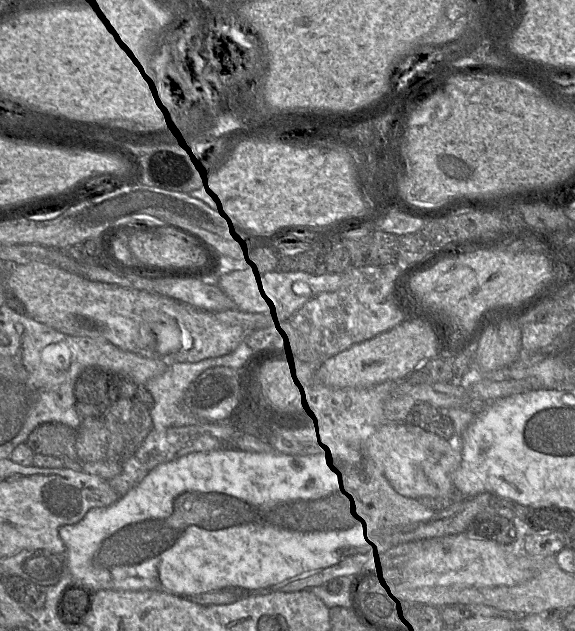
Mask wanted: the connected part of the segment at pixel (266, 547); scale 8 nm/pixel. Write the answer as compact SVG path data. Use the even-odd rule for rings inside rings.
M216 449L209 452L190 453L158 465L114 504L92 508L79 522L61 526L59 536L66 545L67 567L73 577L73 583L68 586L68 589L82 589L85 592L130 590L198 595L224 588L240 588L247 592L260 591L291 578L301 577L302 574L321 570L338 562L338 554L346 550L355 537L360 536L368 523L369 511L360 498L342 489L315 458Z

